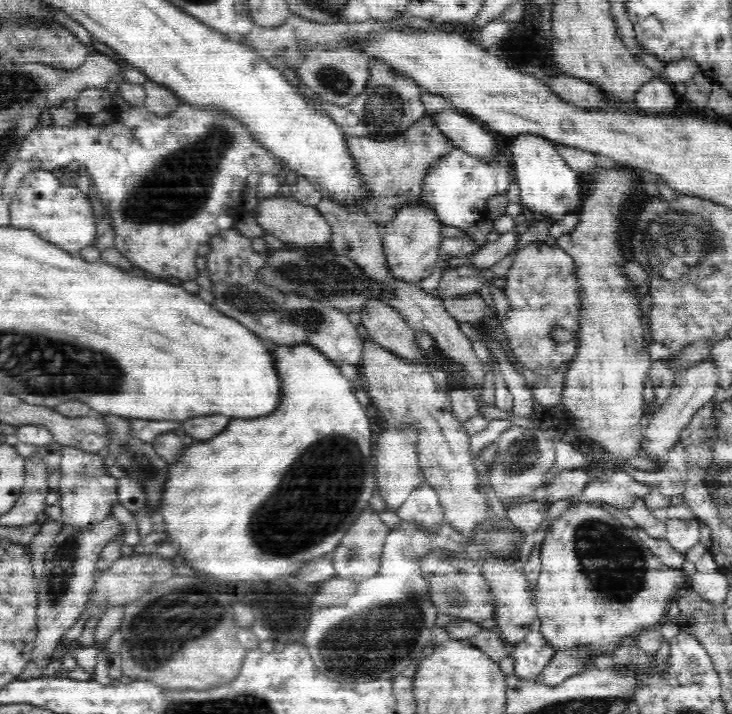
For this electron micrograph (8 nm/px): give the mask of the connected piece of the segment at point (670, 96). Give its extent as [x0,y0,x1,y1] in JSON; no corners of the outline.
[634,76,678,114]

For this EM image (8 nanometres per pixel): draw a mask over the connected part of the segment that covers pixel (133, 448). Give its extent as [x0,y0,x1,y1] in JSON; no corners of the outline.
[102,414,170,512]

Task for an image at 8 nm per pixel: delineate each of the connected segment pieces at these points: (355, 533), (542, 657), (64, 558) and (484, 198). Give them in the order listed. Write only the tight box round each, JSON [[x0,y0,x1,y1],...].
[[329,506,391,583],[511,631,558,681],[32,518,122,668],[418,146,512,235]]

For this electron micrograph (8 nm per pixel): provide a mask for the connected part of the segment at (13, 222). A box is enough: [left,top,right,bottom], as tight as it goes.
[10,170,97,254]

